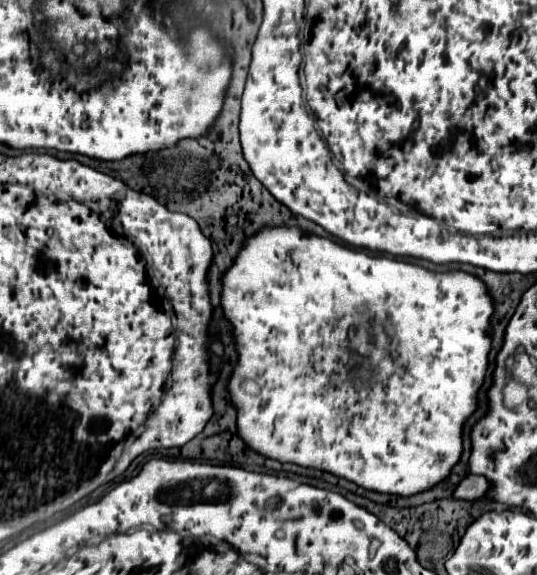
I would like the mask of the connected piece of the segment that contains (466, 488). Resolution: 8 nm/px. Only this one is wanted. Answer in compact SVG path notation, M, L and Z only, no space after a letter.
M469 474L459 486L457 490L453 492L453 498L459 498L459 500L479 500L479 498L485 498L487 492L489 492L489 480L481 478L481 476L475 476L475 474Z

